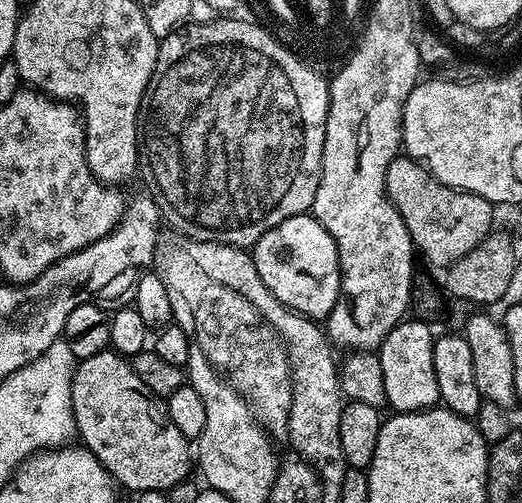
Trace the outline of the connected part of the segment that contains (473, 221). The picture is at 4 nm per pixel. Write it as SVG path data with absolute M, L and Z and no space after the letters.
M398 155L386 167L384 192L398 215L402 215L402 223L406 223L415 252L419 256L421 253L433 265L433 270L447 270L493 232L494 206L491 201L482 199L482 195L451 189L436 180L419 161L413 161L407 155Z

